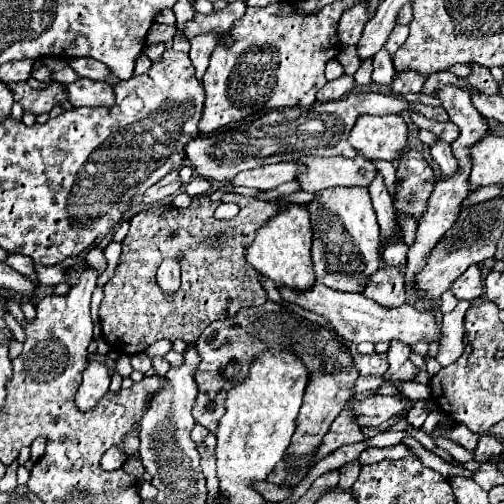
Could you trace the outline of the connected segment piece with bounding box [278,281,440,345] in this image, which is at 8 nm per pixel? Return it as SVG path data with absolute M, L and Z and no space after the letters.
M318 281L310 289L306 289L306 291L296 291L296 289L290 289L286 285L278 287L278 291L280 291L284 301L296 303L296 305L312 311L312 313L318 313L318 315L326 317L330 327L340 337L344 337L350 343L362 343L362 341L370 341L370 343L402 341L402 343L414 345L420 339L424 339L428 343L434 341L434 339L440 339L440 331L436 327L434 315L428 313L428 311L422 313L422 311L414 309L410 303L404 303L400 307L388 309L388 307L378 305L372 299L366 299L360 293L340 293L336 289L328 289L326 285L320 285Z

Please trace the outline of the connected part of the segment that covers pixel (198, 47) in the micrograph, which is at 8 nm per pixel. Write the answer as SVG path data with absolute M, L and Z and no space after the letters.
M202 33L190 41L190 45L192 45L190 47L190 59L192 59L192 65L196 67L198 79L202 79L202 75L208 67L210 55L212 55L214 47L218 45L218 37L220 37L220 33Z

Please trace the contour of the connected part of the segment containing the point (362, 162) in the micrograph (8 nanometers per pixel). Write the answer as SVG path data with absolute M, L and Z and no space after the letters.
M362 155L354 157L354 159L344 159L344 157L300 157L298 163L306 165L306 171L298 173L296 181L300 185L302 191L308 193L316 193L328 187L366 187L368 181L372 181L372 177L376 175L376 167L364 159Z

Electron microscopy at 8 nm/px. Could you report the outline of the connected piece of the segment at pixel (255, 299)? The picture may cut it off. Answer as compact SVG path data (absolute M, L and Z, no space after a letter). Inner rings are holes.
M226 193L220 201L208 201L206 195L194 197L192 205L184 211L178 211L176 207L160 205L150 211L142 211L132 217L130 231L126 239L122 241L122 257L118 263L118 269L114 277L104 285L104 299L100 303L100 323L102 323L102 339L114 349L116 353L124 355L136 355L144 353L152 343L160 339L182 339L186 343L196 343L200 333L220 317L232 317L244 307L254 307L266 303L268 295L260 285L260 273L250 269L248 261L244 259L244 249L252 245L256 229L268 221L274 213L278 213L276 203L264 203L254 197L242 197L234 193ZM220 203L236 203L240 207L240 213L232 219L218 221L214 219L214 211ZM172 257L180 261L182 265L182 283L176 293L166 295L158 287L154 275L158 269L158 261Z

